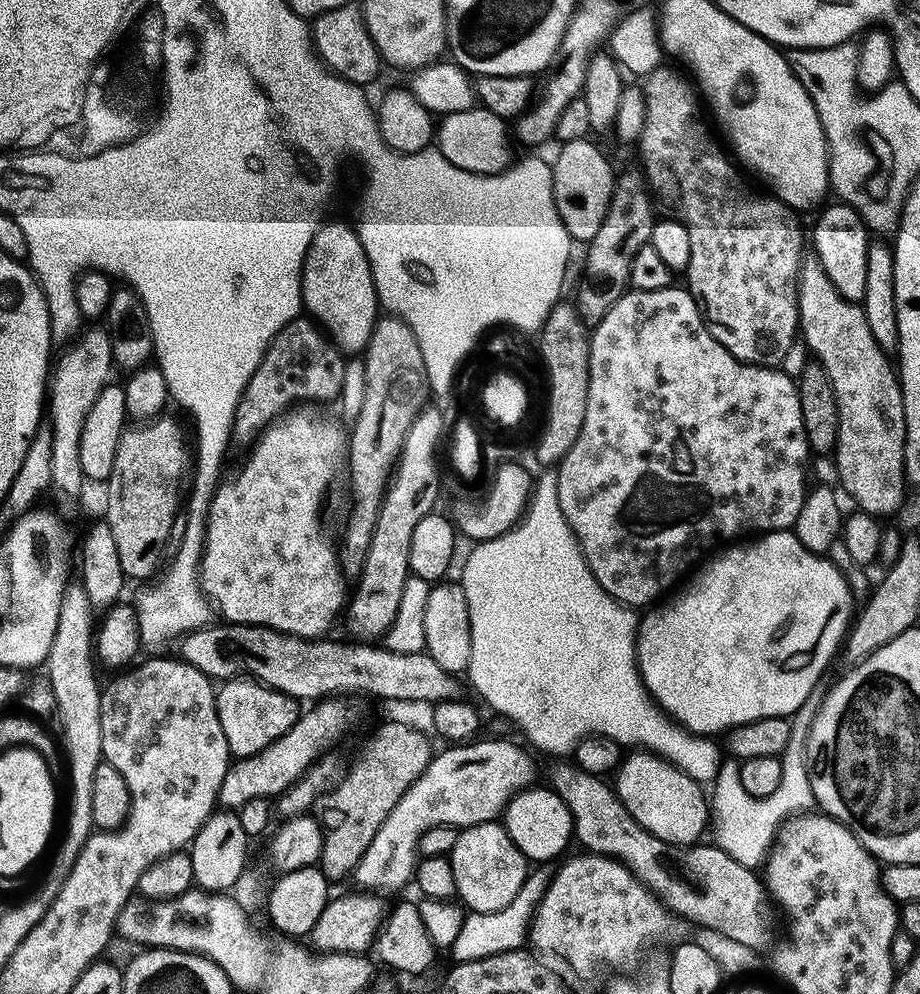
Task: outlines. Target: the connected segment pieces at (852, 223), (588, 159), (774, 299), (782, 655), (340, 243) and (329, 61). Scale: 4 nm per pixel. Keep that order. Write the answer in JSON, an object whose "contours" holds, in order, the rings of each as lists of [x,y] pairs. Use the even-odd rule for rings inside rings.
{"contours":[[[[835,202],[816,220],[816,229],[810,232],[810,244],[816,247],[815,259],[825,271],[841,298],[863,301],[866,294],[866,254],[870,243],[870,230],[855,208]]],[[[585,138],[568,143],[562,143],[561,154],[556,157],[552,166],[552,193],[558,214],[566,226],[568,235],[576,242],[587,242],[598,234],[602,227],[602,218],[606,218],[606,210],[610,206],[612,186],[614,183],[614,171],[612,164],[604,157],[604,152],[596,144],[591,144],[591,139]]],[[[661,66],[649,72],[643,81],[646,122],[638,141],[639,167],[644,173],[655,207],[659,211],[661,208],[665,217],[682,222],[690,234],[692,281],[687,281],[686,287],[700,307],[704,325],[712,337],[722,342],[722,346],[726,346],[726,350],[730,350],[730,354],[744,364],[780,366],[786,357],[786,350],[798,338],[800,327],[797,279],[805,259],[804,244],[806,248],[806,232],[800,229],[801,217],[775,196],[763,196],[744,185],[740,177],[741,169],[724,157],[723,150],[708,133],[700,117],[701,105],[697,93],[689,77],[680,72]]],[[[792,530],[766,532],[749,539],[747,542],[736,542],[725,548],[728,549],[725,552],[718,553],[701,572],[693,571],[691,573],[691,576],[693,575],[692,581],[688,585],[685,583],[675,593],[677,596],[673,600],[665,599],[648,610],[653,610],[653,612],[648,612],[645,616],[642,616],[636,629],[636,664],[640,668],[640,677],[644,679],[646,690],[652,696],[652,699],[681,728],[686,728],[689,732],[694,732],[698,736],[709,738],[719,737],[719,732],[724,734],[733,728],[762,718],[791,717],[793,715],[791,712],[798,711],[811,698],[812,691],[815,690],[816,683],[820,680],[820,675],[828,668],[828,663],[835,656],[837,659],[842,648],[841,638],[847,637],[849,627],[854,619],[852,588],[848,585],[847,578],[827,560],[829,559],[827,555],[820,555],[808,550]],[[835,612],[836,632],[840,637],[823,636]]],[[[330,220],[321,223],[316,236],[310,242],[310,246],[304,255],[302,278],[300,279],[302,308],[327,333],[332,343],[341,352],[345,354],[351,354],[351,352],[360,354],[368,347],[376,321],[381,315],[382,305],[380,299],[376,296],[372,267],[368,261],[366,250],[360,241],[360,235],[351,223],[343,224],[340,220]]],[[[345,2],[329,12],[323,12],[315,17],[310,24],[312,46],[317,56],[320,57],[325,68],[329,72],[335,72],[343,80],[348,80],[354,85],[365,86],[382,69],[380,52],[374,46],[374,40],[370,38],[370,32],[366,30],[363,11],[356,8],[352,2]]]]}

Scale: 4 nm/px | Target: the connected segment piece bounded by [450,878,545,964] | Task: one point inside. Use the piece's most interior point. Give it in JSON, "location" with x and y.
{"location":[483,934]}

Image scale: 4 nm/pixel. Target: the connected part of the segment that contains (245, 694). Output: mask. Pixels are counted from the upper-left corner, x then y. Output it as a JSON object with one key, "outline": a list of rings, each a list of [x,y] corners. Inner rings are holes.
{"outline":[[[251,678],[223,681],[216,688],[216,709],[218,722],[222,722],[222,734],[226,734],[229,753],[236,758],[258,754],[258,750],[286,734],[286,730],[290,730],[302,715],[301,705],[294,697]]]}

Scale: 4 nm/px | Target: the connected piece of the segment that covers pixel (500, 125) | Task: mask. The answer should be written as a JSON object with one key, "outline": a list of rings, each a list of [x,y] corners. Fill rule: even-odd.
{"outline":[[[473,106],[461,112],[449,112],[441,120],[444,121],[441,124],[439,121],[434,140],[439,152],[454,166],[467,172],[477,172],[480,176],[497,176],[513,163],[513,141],[510,139],[509,125],[508,128],[504,125],[507,124],[505,117]]]}

